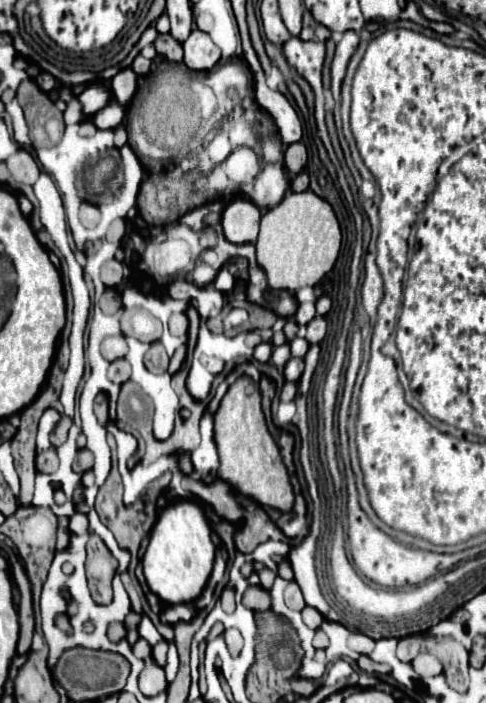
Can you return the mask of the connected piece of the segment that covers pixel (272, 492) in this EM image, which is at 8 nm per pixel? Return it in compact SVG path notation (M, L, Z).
M238 377L226 391L220 409L214 415L214 439L220 455L218 475L242 495L256 499L262 505L290 511L294 503L292 483L282 461L280 449L272 439L264 413L262 413L262 395L260 385L248 377Z

